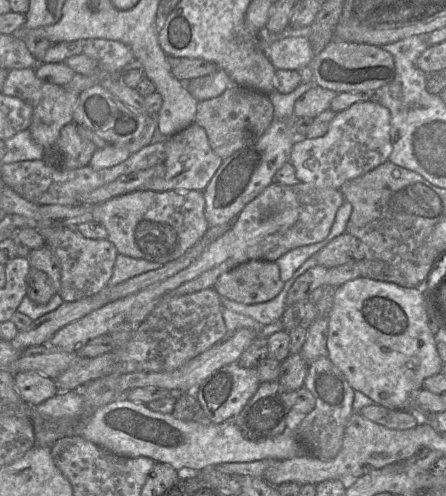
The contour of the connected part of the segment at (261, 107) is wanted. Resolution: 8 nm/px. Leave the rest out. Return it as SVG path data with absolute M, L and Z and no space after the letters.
M234 85L218 97L199 101L194 123L206 131L214 153L227 159L233 153L255 143L274 120L274 106L268 95Z

